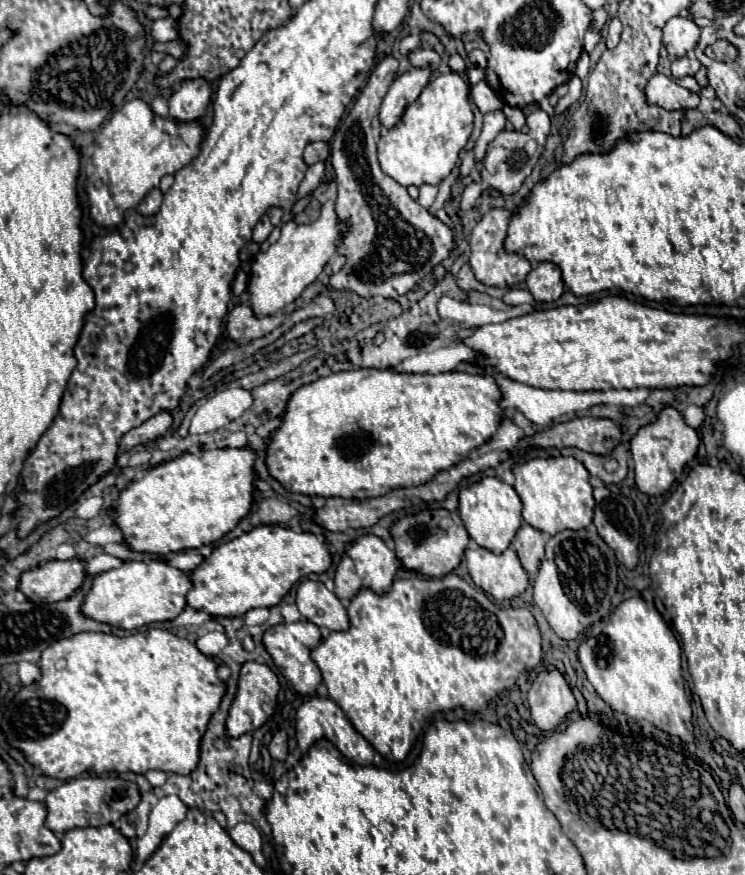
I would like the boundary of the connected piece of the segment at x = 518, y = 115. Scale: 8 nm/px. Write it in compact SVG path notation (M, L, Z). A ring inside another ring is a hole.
M504 106L504 114L506 114L506 118L512 122L512 126L514 126L514 130L522 130L522 126L524 126L524 114L522 114L522 110L518 110L518 108L510 108L510 106Z

